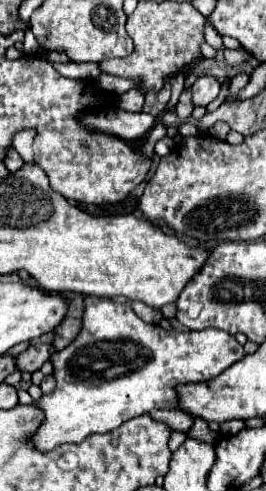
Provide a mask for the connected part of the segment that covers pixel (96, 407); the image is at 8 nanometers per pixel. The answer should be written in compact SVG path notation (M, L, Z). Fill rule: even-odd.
M84 296L84 302L86 314L78 338L68 348L56 352L54 358L50 358L50 362L54 364L56 390L48 396L42 396L40 400L32 400L28 391L18 390L20 404L34 404L42 408L46 414L46 420L42 422L38 434L34 434L34 446L40 446L40 450L52 450L54 446L66 442L78 444L90 434L106 434L110 430L120 428L124 422L152 410L176 410L180 400L176 388L180 384L216 378L220 372L224 372L226 368L244 358L244 350L236 342L236 338L222 330L214 328L198 332L164 330L158 324L146 324L144 320L140 320L134 314L130 302L120 304L108 298L102 300L94 296Z

